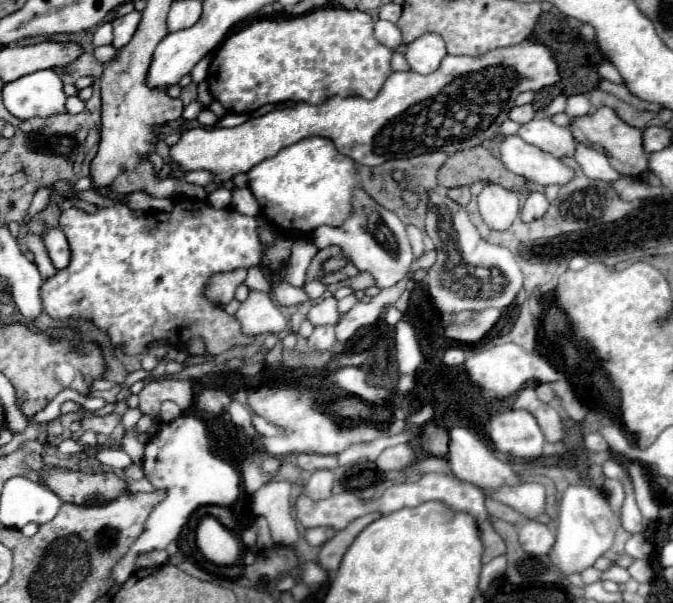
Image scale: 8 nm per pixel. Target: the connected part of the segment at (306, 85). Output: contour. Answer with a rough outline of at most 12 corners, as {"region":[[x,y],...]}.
{"region":[[358,9],[256,21],[210,63],[230,113],[372,99],[392,53]]}

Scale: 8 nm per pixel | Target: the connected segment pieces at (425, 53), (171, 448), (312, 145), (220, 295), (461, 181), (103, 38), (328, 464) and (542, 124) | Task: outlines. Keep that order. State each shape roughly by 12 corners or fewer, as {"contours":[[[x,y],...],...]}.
{"contours":[[[424,33],[406,45],[412,71],[432,73],[446,57],[444,39]],[[190,413],[160,425],[142,469],[166,497],[112,567],[132,575],[140,553],[166,549],[194,509],[228,507],[240,473],[212,455]],[[326,137],[248,171],[262,217],[308,235],[352,217],[356,163]],[[246,269],[216,273],[206,295],[224,305],[234,299],[236,287],[246,279]],[[482,145],[450,155],[438,169],[446,189],[482,179],[514,191],[524,177],[508,173]],[[102,23],[94,33],[94,47],[112,43],[112,25]],[[298,455],[304,471],[336,469],[334,455]],[[532,119],[516,133],[554,157],[574,155],[576,139],[550,119]]]}

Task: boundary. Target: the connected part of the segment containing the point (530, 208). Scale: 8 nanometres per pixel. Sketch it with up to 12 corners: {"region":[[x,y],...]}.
{"region":[[530,191],[522,205],[522,221],[540,219],[548,211],[542,191]]}

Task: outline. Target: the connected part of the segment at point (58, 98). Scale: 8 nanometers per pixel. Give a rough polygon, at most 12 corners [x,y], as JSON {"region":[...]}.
{"region":[[52,69],[6,83],[2,99],[18,119],[66,113]]}

